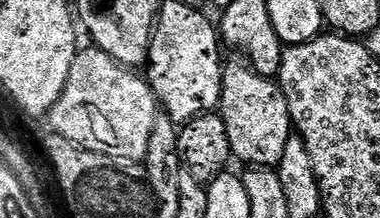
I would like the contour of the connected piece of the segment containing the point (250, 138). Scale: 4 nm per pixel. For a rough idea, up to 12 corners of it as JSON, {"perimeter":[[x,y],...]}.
{"perimeter":[[226,64],[219,116],[233,157],[277,167],[295,133],[276,80]]}

